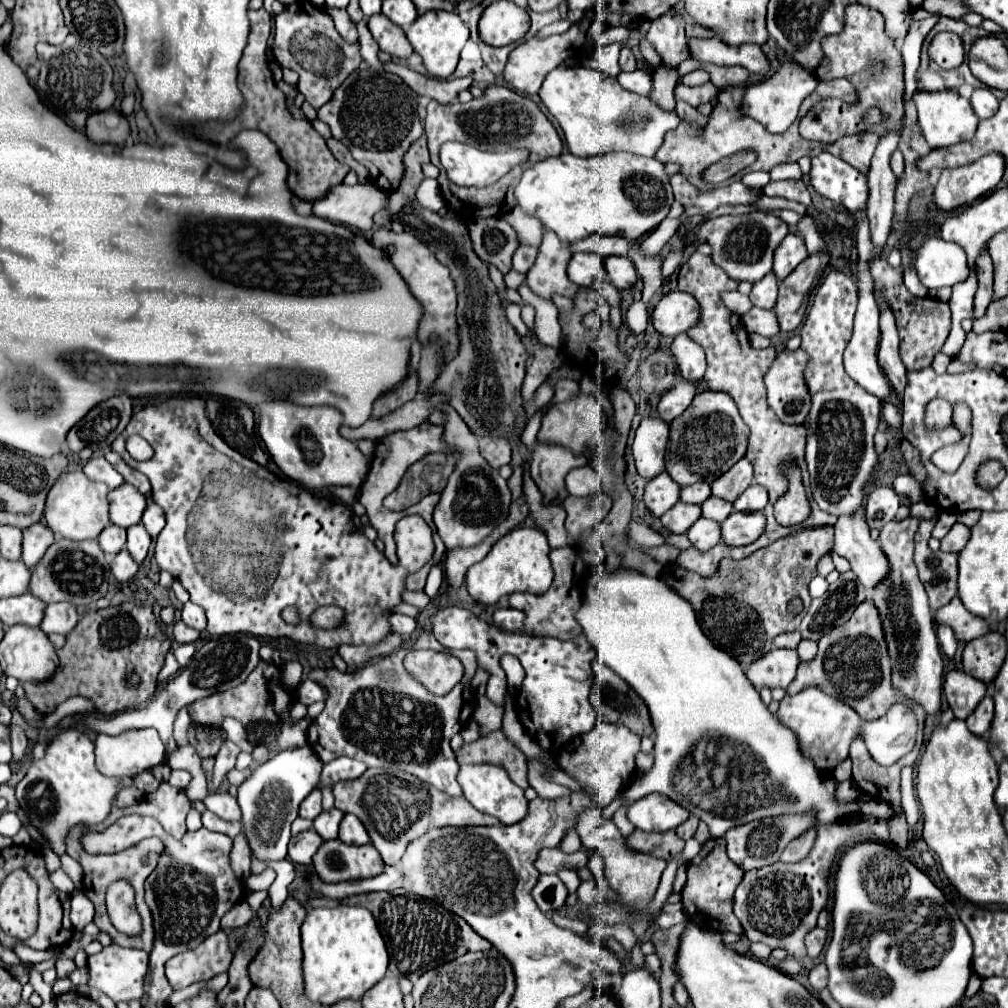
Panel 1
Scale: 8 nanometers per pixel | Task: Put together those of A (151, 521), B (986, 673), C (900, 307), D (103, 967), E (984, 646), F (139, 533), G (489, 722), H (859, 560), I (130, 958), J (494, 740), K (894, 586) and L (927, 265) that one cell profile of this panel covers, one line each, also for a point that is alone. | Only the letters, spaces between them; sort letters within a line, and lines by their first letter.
A
B E
C
D I
F
G
H
J
K
L

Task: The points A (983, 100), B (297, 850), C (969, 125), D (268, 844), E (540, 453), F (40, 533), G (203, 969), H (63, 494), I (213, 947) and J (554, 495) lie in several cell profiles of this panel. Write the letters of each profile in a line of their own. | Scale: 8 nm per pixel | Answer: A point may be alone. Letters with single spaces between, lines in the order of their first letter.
A
B
C
D
E J
F
G I
H

